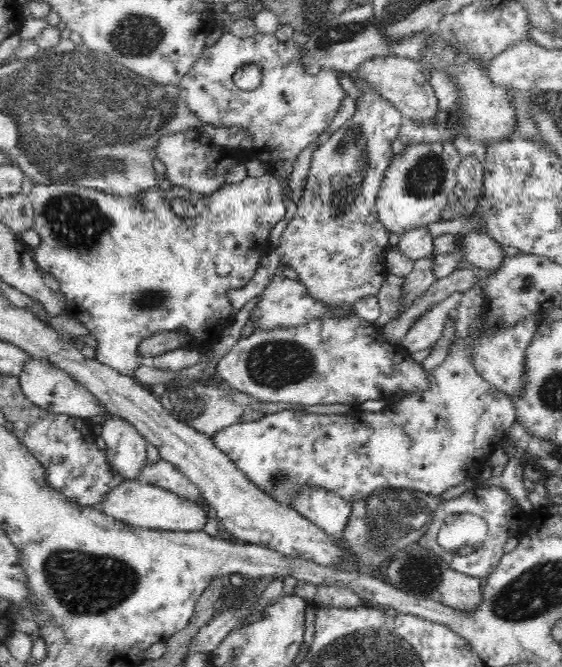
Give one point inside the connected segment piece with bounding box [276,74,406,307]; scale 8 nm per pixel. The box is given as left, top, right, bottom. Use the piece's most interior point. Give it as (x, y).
(335, 242)

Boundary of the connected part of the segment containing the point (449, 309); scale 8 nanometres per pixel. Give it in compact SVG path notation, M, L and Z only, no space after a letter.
M454 292L448 298L434 303L432 308L423 308L422 314L412 323L403 338L403 347L413 353L434 346L442 336L448 315L456 310L462 295L462 292Z

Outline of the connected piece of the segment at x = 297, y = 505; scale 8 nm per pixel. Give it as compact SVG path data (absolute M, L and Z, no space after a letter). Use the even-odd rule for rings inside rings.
M313 486L304 488L292 500L292 507L339 543L352 513L352 505L341 496Z

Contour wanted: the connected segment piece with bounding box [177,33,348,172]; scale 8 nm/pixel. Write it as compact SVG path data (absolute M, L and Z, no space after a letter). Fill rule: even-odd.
M232 33L226 34L214 44L208 46L200 58L192 65L190 72L177 84L179 98L184 100L188 108L196 114L203 124L225 126L226 128L243 128L253 138L252 147L248 151L243 147L239 153L241 161L260 160L270 164L274 172L274 164L280 160L295 163L300 153L311 143L316 141L322 132L326 131L334 120L342 99L348 95L338 81L339 74L324 67L318 74L312 76L302 67L305 46L299 46L293 39L280 42L275 34L258 34L246 38L239 38ZM243 64L256 64L262 68L260 86L254 90L242 90L235 85L233 76L237 68Z

